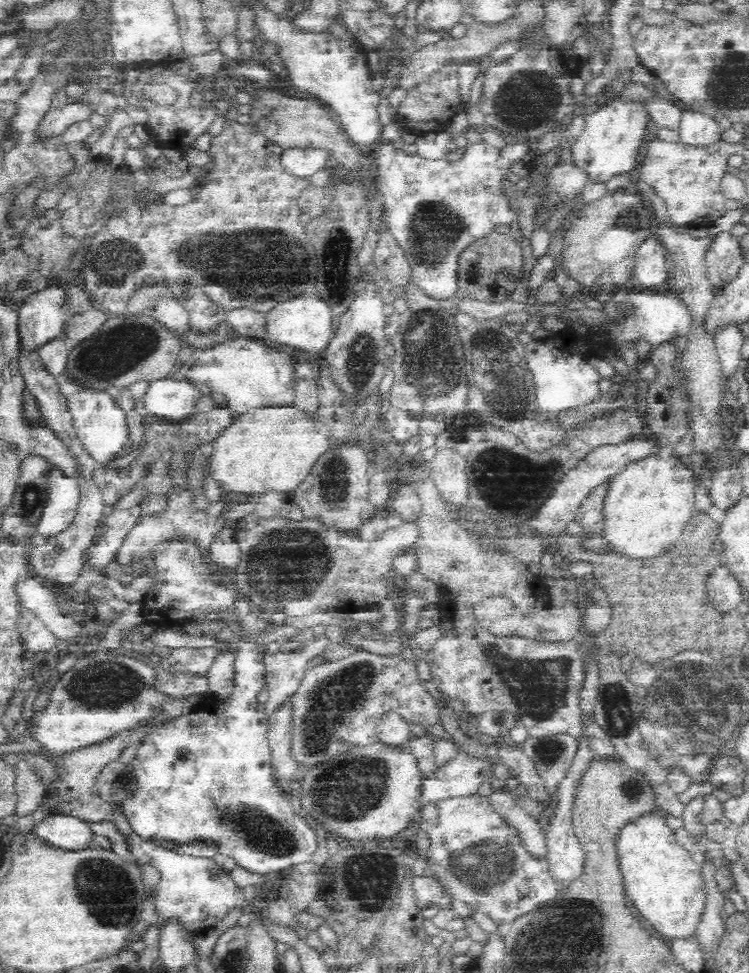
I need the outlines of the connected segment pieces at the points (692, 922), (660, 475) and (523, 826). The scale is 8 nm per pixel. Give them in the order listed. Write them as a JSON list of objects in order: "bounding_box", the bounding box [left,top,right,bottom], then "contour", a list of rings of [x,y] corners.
[{"bounding_box":[618,815,707,944],"contour":[[[648,815],[622,830],[618,858],[627,898],[668,944],[695,938],[705,913],[707,884],[703,862],[678,844],[675,834],[660,815]]]},{"bounding_box":[602,452,695,559],"contour":[[[653,452],[634,461],[612,480],[603,506],[602,536],[618,554],[631,559],[656,558],[672,548],[682,536],[695,508],[695,475],[676,458],[662,458]]]},{"bounding_box":[489,791,547,858],"contour":[[[508,791],[494,792],[489,796],[489,801],[506,825],[516,830],[522,848],[530,856],[547,858],[547,836],[540,828],[539,822],[530,816],[529,810],[525,810],[523,801]]]}]

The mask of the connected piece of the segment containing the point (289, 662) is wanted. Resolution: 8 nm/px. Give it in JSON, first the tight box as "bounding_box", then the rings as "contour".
{"bounding_box":[261,635,329,715],"contour":[[[321,635],[292,652],[263,653],[263,690],[268,691],[269,698],[261,709],[269,715],[284,699],[294,694],[304,678],[308,662],[316,656],[321,658],[328,644],[329,640]]]}

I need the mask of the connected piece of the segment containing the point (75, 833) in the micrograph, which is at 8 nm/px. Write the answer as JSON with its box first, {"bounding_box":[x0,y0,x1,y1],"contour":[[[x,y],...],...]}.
{"bounding_box":[34,815,92,850],"contour":[[[50,815],[37,822],[34,830],[48,846],[78,850],[89,845],[92,832],[89,824],[71,815]]]}

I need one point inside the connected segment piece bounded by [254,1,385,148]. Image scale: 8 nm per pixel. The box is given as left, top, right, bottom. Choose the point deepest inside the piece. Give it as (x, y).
(335, 73)

